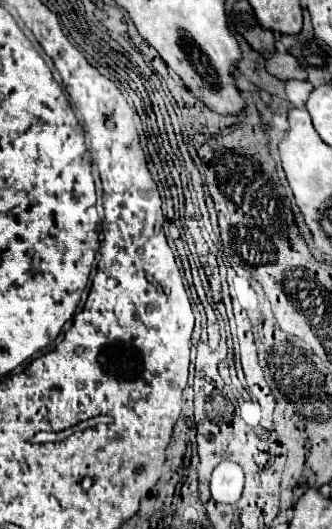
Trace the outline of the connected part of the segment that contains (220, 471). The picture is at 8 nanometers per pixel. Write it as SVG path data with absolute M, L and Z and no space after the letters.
M221 461L211 475L211 495L219 503L235 503L243 493L243 469L233 461Z

